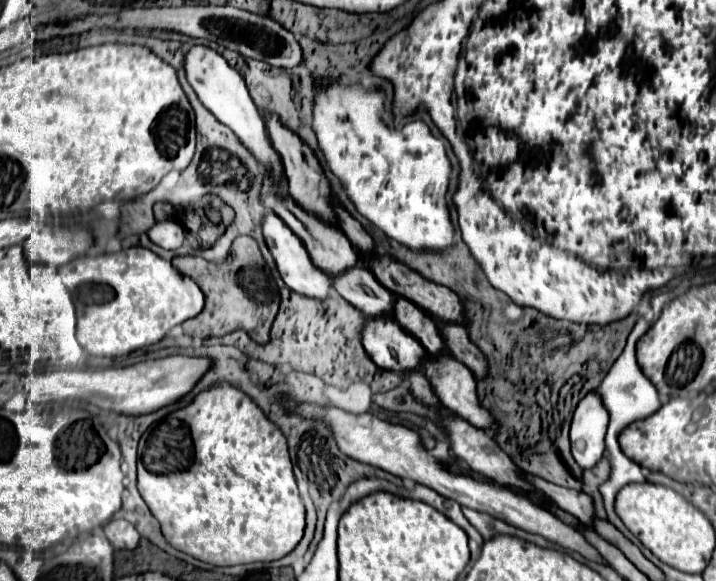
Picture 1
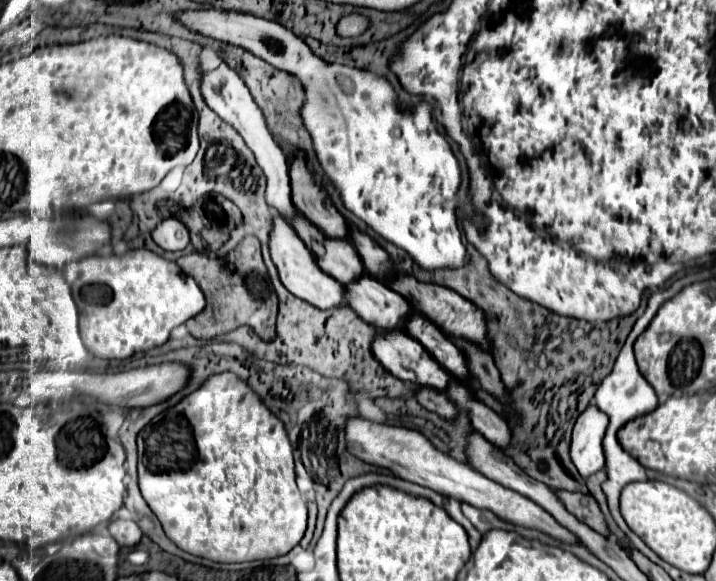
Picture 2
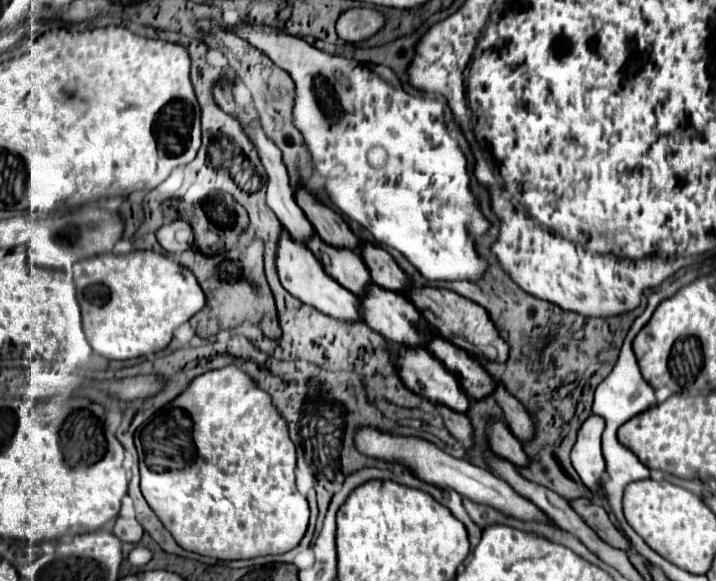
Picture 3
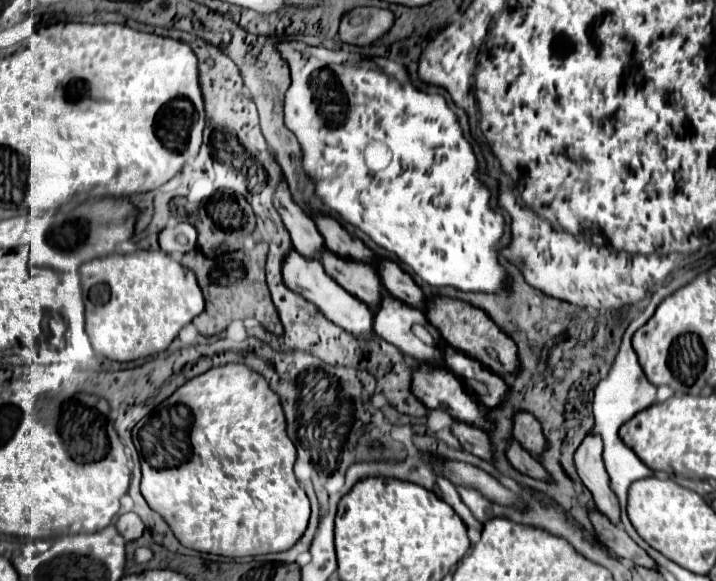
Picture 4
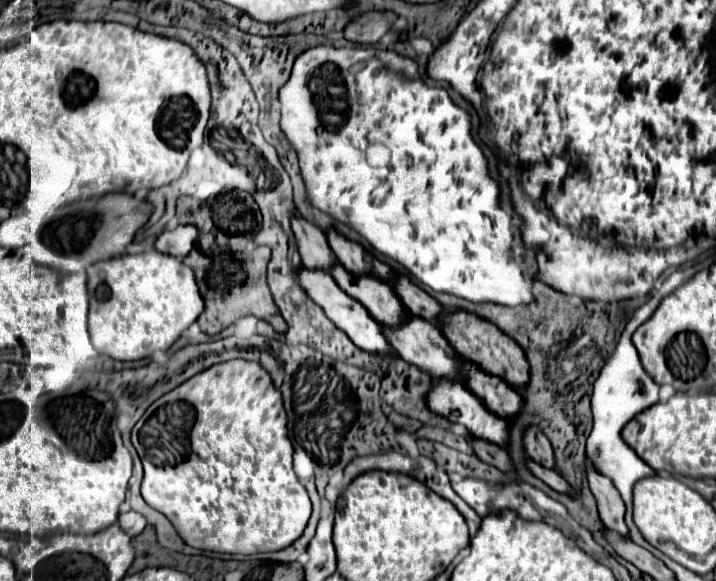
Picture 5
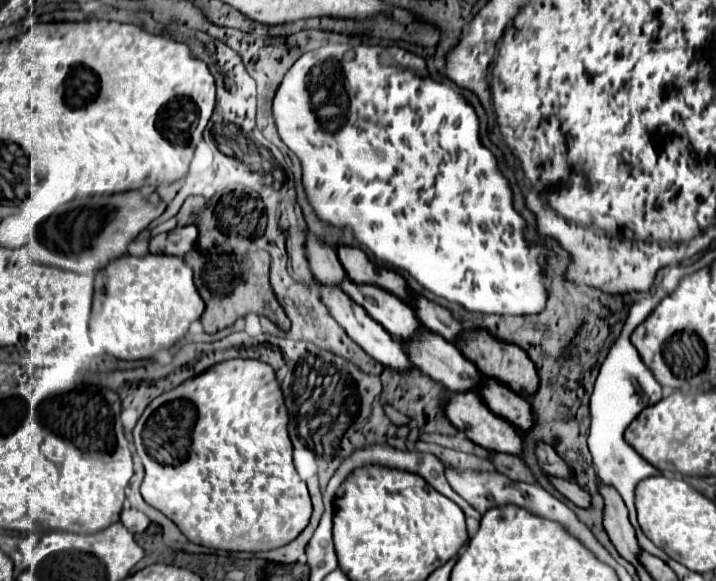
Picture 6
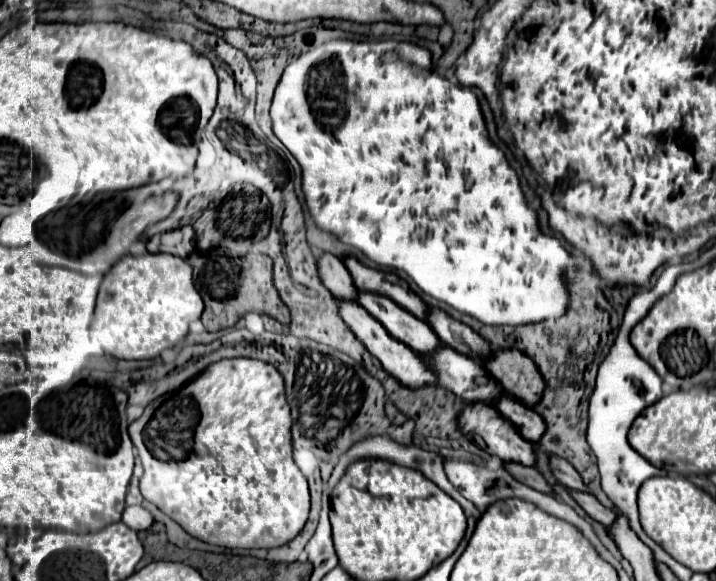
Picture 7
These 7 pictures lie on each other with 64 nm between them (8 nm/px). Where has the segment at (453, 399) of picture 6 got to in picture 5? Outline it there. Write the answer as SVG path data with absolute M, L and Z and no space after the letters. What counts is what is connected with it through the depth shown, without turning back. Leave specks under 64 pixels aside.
M432 382L432 390L428 390L428 408L452 422L458 422L462 426L466 426L468 434L476 436L476 438L484 438L488 442L494 442L498 446L506 446L508 444L508 426L506 420L498 418L496 414L492 414L482 402L480 398L476 398L466 386L460 386L460 382Z

